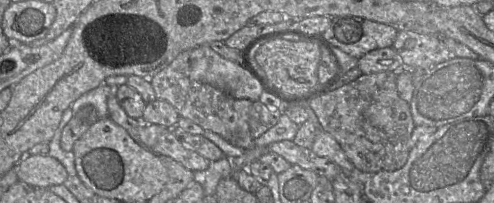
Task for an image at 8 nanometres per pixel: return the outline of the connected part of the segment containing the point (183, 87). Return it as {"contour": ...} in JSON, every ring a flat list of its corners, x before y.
{"contour":[[185,50,151,80,156,98,170,103,179,116,194,122,204,130,220,135,232,145,248,150,255,145,249,128,249,111,252,101,234,98,209,84,192,79,190,53]]}

